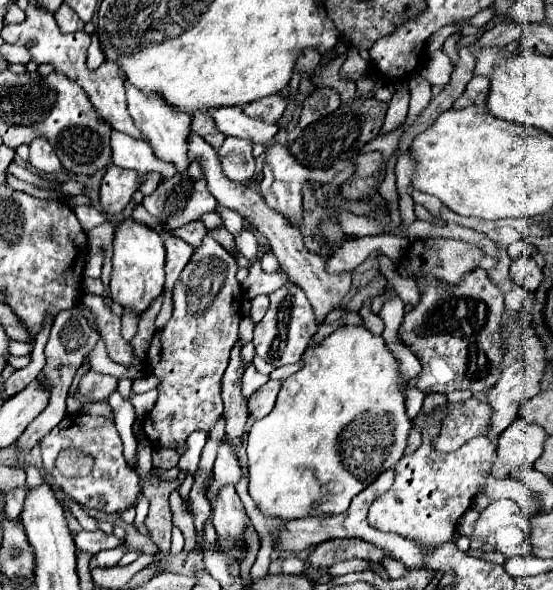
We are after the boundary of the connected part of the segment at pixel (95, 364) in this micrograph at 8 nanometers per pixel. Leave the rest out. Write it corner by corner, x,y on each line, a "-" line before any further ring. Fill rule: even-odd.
103,338
97,342
95,350
89,352
89,364
91,364
91,370
95,370
99,374
109,374
109,376
115,376
115,378
129,378
131,382
137,380
137,378
141,378
145,374
145,366
143,364
123,366
123,364
113,362
109,358
109,354
107,354

